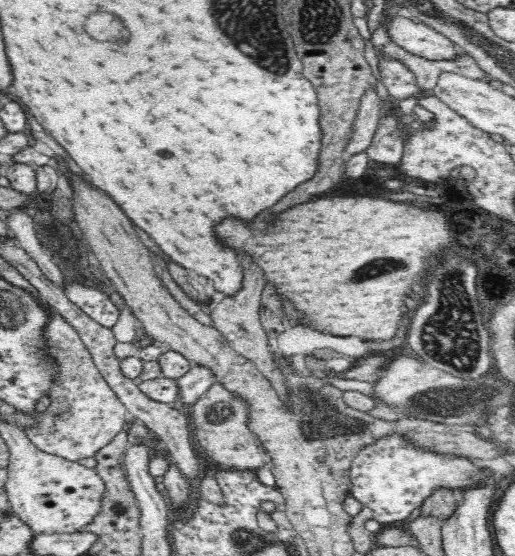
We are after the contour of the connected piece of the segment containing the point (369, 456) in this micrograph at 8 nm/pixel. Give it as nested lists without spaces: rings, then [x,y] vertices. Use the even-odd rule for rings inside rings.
[[[385,436],[367,447],[361,448],[350,467],[349,479],[352,483],[351,495],[373,512],[373,518],[380,524],[403,523],[413,509],[422,505],[437,487],[465,489],[473,483],[487,483],[493,473],[488,469],[478,469],[463,456],[449,458],[445,454],[433,454],[415,448],[405,437]]]

